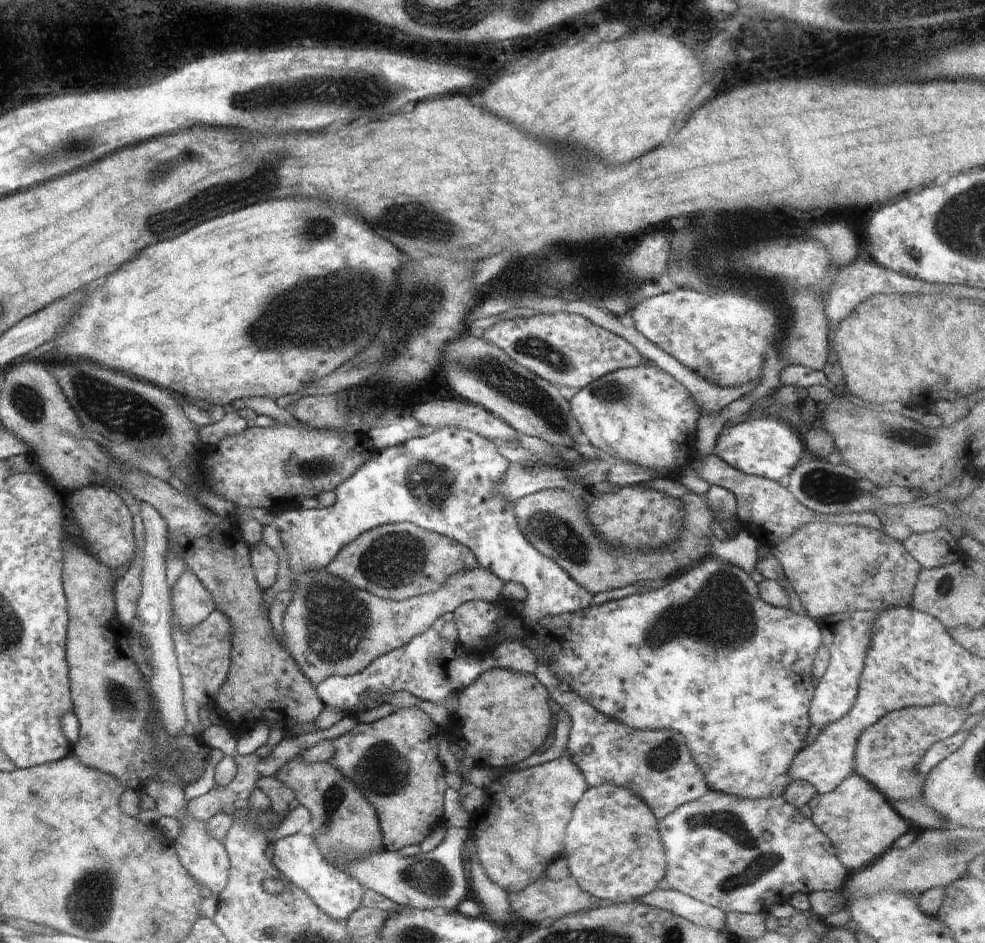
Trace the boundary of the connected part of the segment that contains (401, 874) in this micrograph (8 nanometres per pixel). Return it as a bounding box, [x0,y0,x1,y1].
[348,826,471,913]

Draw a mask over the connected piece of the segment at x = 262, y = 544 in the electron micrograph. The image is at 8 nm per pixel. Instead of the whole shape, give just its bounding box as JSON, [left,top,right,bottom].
[249,539,279,590]

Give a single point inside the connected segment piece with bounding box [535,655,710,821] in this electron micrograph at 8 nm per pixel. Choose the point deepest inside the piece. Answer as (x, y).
(656, 764)

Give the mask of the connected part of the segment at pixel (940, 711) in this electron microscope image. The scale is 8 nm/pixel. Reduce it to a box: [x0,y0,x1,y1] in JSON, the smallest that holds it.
[855,704,969,801]

